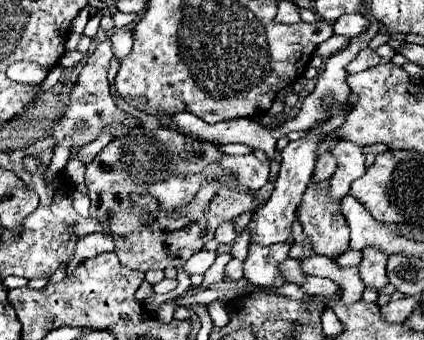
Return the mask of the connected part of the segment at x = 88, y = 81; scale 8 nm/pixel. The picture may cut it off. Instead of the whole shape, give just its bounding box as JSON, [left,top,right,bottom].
[51,41,133,149]

